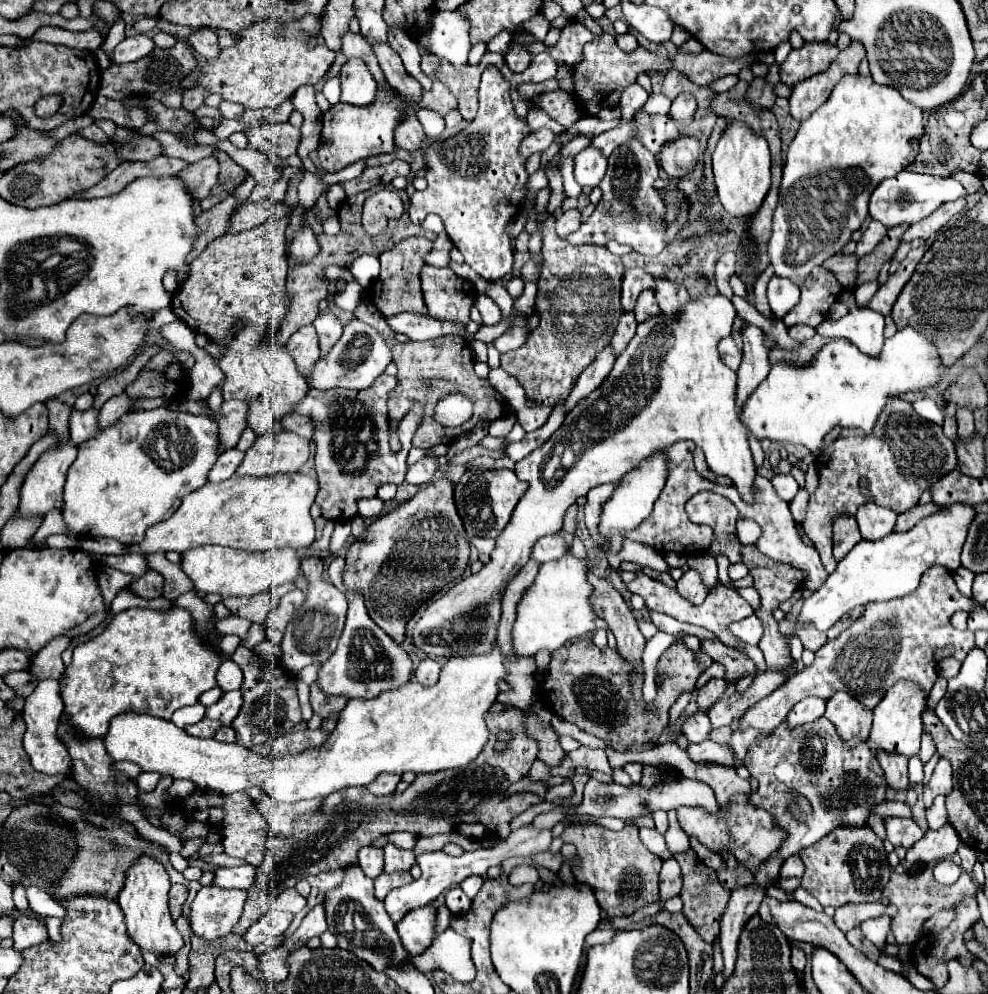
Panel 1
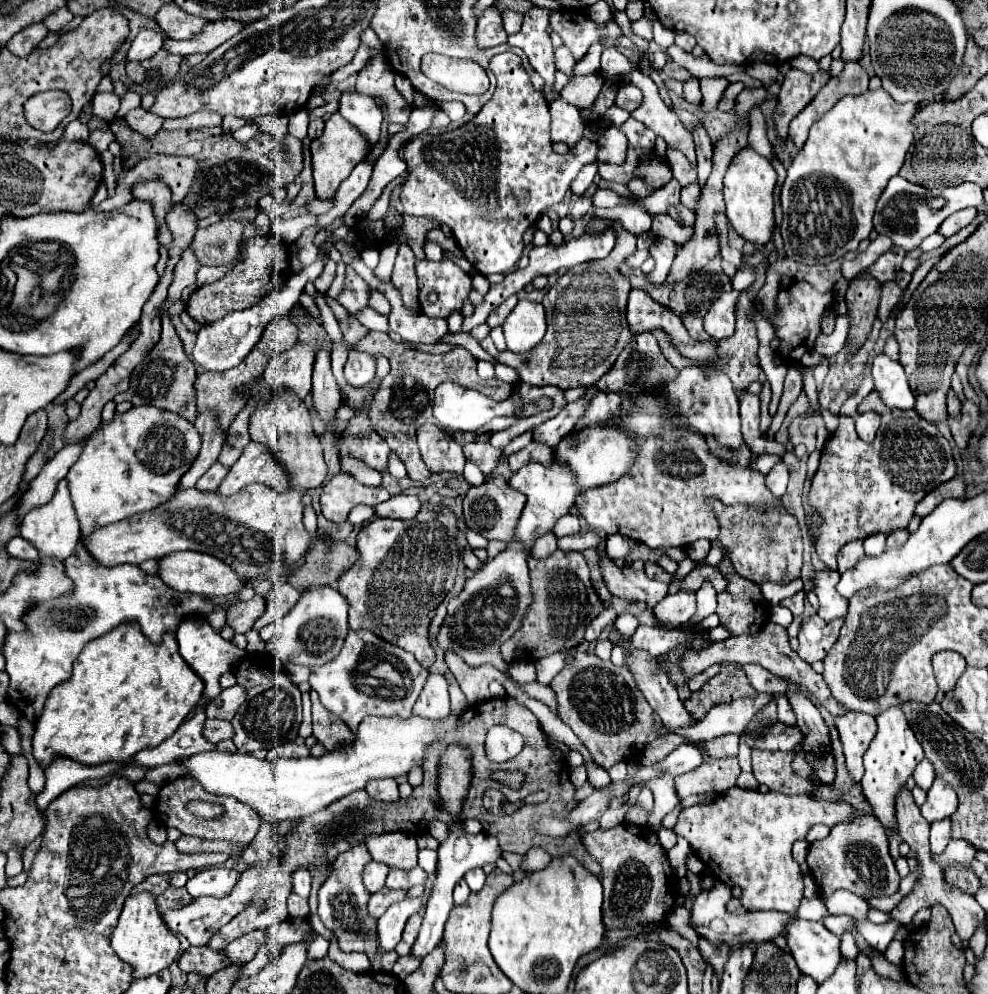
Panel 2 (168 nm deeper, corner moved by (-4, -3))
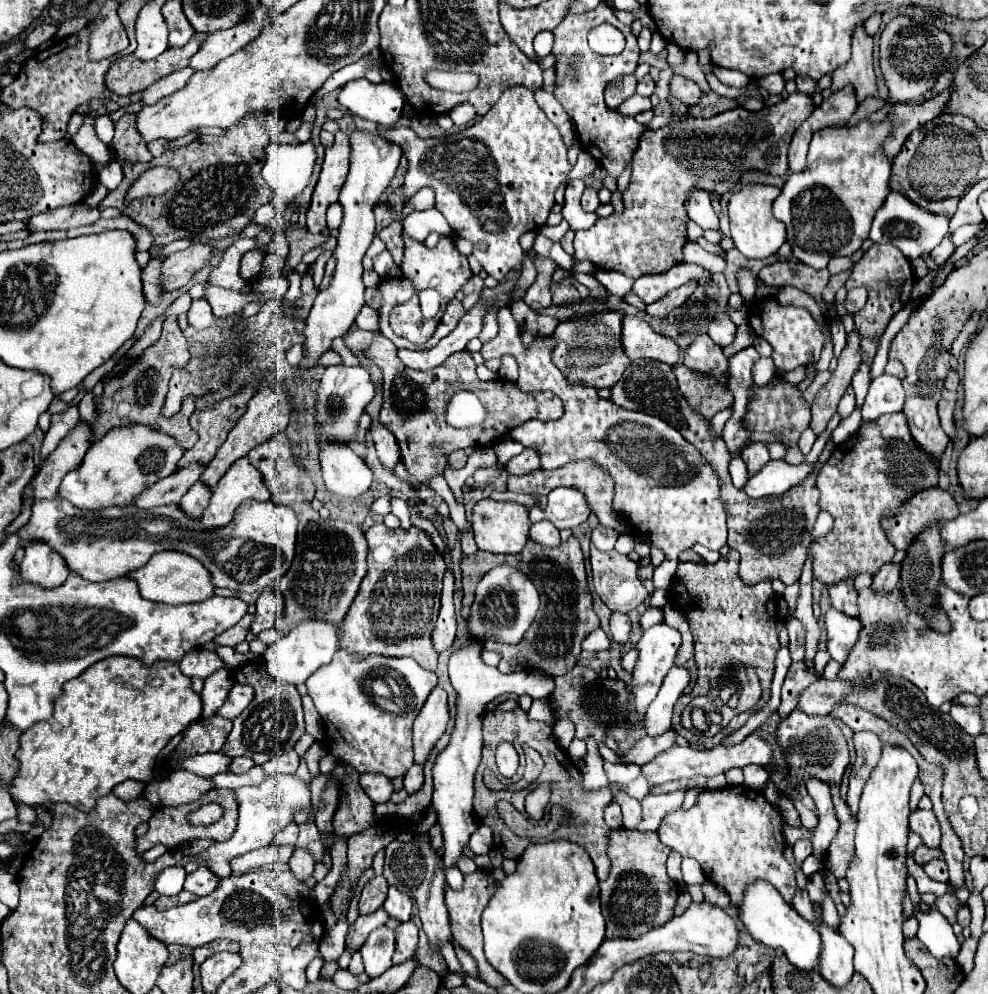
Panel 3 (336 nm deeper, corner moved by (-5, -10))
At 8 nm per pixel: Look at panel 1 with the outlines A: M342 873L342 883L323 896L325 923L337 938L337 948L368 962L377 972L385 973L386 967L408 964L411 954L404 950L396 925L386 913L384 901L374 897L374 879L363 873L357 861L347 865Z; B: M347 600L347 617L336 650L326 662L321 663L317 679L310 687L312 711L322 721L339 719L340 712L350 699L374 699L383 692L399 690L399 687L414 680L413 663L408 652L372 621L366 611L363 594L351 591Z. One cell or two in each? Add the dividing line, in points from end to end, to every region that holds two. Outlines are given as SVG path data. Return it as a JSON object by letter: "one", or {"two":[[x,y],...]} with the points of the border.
{"A":"one","B":{"two":[[314,683],[325,693],[341,695],[347,700]]}}

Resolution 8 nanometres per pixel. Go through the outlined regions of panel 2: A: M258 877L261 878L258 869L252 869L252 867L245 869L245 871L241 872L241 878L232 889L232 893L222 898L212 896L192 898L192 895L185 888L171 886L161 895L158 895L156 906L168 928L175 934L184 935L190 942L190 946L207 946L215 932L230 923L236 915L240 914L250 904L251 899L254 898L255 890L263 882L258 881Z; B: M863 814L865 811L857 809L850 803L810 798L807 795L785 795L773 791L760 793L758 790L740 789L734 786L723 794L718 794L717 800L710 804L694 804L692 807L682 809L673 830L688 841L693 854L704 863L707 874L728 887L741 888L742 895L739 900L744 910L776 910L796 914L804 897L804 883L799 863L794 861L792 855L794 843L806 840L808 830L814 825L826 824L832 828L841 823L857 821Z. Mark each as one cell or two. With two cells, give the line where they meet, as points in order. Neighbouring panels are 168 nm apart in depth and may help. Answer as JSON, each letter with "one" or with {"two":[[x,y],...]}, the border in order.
{"A":{"two":[[193,899],[179,908],[169,909],[162,914]]},"B":"one"}

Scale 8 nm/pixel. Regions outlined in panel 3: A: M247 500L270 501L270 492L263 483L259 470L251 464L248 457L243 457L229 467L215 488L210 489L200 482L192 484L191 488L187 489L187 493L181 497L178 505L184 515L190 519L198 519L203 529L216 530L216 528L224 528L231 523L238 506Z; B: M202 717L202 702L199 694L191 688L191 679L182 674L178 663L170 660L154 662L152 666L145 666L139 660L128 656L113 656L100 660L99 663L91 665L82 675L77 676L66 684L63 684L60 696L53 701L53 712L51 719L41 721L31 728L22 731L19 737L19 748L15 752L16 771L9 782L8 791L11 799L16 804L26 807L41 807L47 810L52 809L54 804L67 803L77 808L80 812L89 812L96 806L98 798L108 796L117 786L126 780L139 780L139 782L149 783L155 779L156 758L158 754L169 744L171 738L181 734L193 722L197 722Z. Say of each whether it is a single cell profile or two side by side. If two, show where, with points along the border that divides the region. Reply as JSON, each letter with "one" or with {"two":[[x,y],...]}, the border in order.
{"A":{"two":[[212,489],[206,507],[199,516],[199,519]]},"B":"one"}

